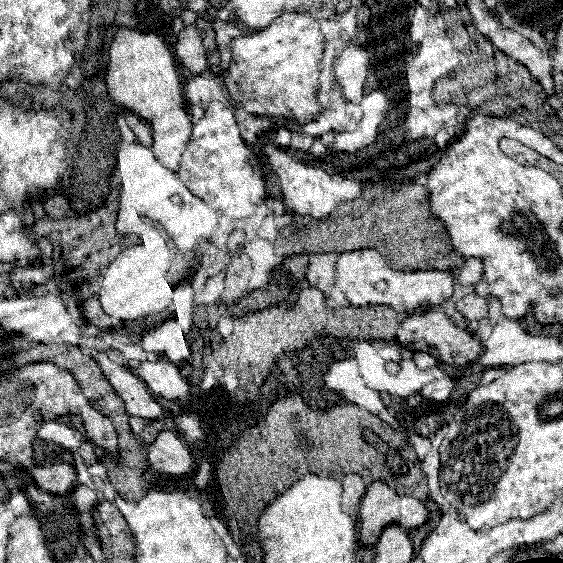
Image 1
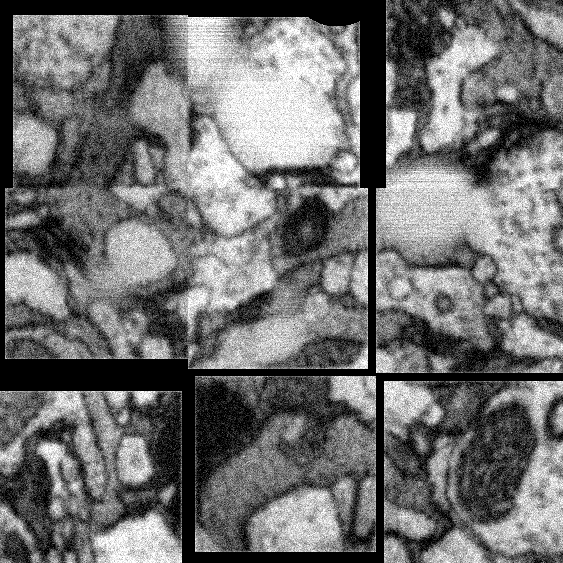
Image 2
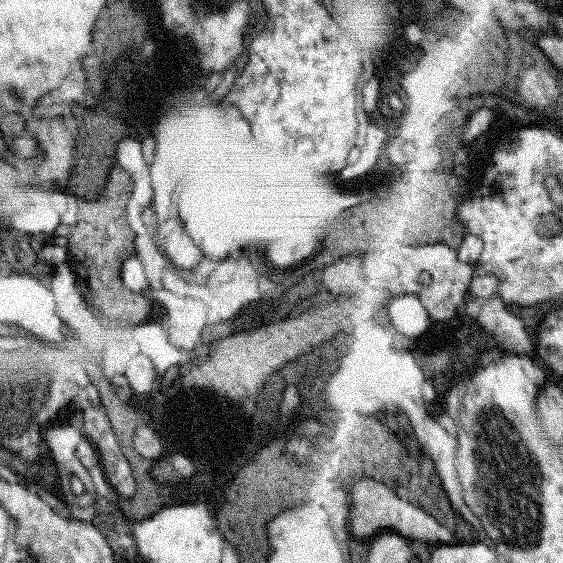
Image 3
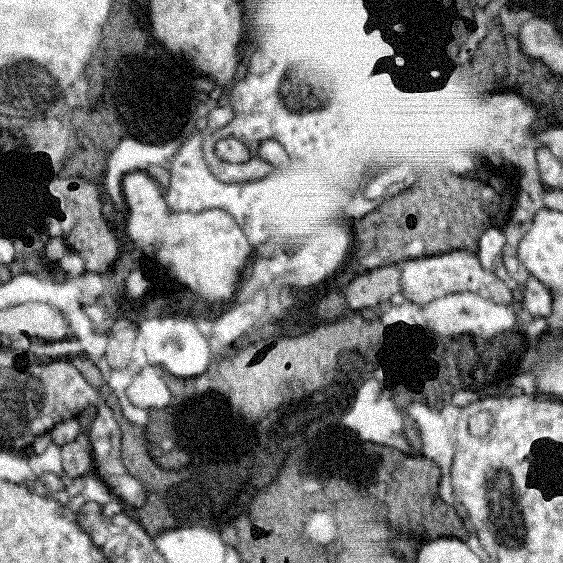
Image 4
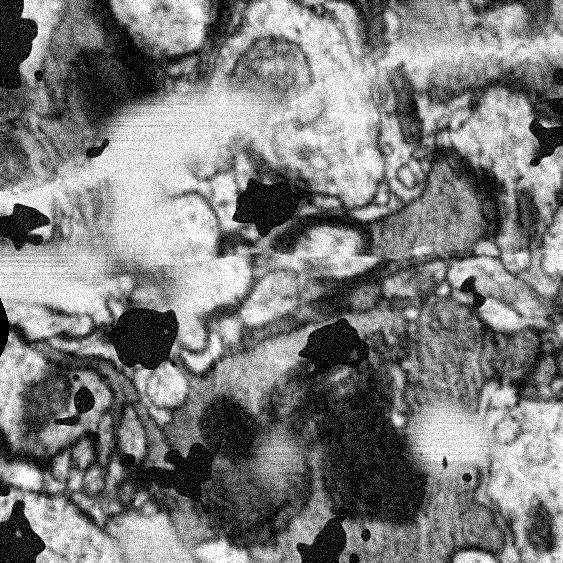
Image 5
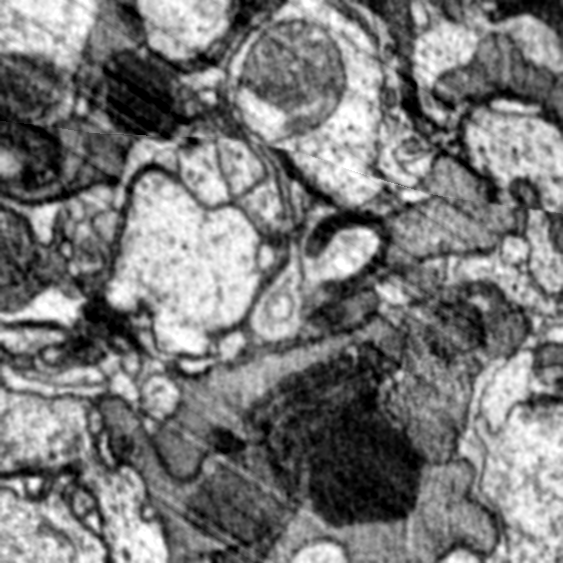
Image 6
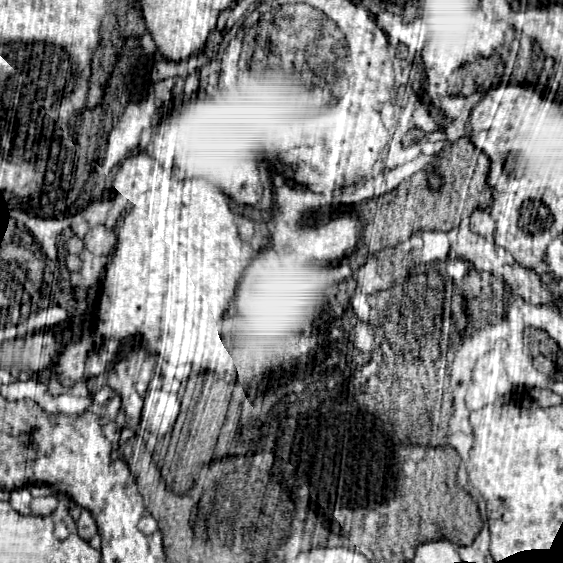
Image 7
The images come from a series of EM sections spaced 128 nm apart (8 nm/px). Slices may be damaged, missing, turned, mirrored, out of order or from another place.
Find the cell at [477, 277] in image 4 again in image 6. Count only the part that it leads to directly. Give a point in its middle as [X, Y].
[518, 288]

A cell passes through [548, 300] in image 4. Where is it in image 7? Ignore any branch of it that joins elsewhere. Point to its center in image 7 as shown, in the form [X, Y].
[562, 258]

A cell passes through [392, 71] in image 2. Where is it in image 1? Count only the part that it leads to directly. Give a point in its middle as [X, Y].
[355, 64]

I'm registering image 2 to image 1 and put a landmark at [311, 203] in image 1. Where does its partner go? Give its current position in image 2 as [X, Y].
[315, 205]

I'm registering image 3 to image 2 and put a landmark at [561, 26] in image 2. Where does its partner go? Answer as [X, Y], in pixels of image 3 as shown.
[534, 20]

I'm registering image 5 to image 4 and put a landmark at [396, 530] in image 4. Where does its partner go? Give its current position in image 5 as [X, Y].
[426, 547]

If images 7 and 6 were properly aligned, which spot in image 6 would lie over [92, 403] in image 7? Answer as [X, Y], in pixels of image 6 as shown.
[87, 393]

